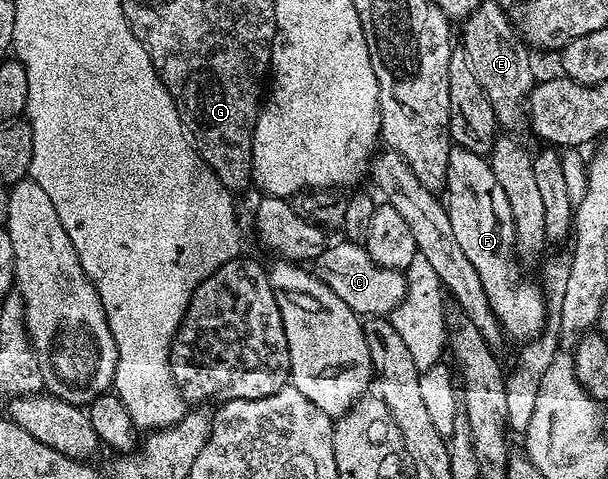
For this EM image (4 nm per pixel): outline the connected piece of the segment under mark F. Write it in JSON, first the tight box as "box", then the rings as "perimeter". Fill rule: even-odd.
{"box":[447,145,546,340],"perimeter":[[[454,145],[449,151],[449,163],[447,164],[447,209],[451,220],[451,229],[455,232],[455,240],[459,248],[463,248],[467,260],[471,260],[475,272],[479,272],[479,280],[483,280],[483,288],[489,294],[489,301],[497,315],[501,319],[504,329],[513,338],[520,340],[534,339],[546,327],[546,297],[542,287],[529,286],[526,290],[517,290],[517,281],[521,278],[521,270],[517,262],[509,258],[515,251],[517,234],[513,230],[513,217],[511,216],[511,204],[507,204],[507,196],[503,188],[499,188],[499,180],[495,180],[495,172],[492,165],[482,155],[471,152],[467,148]]]}

